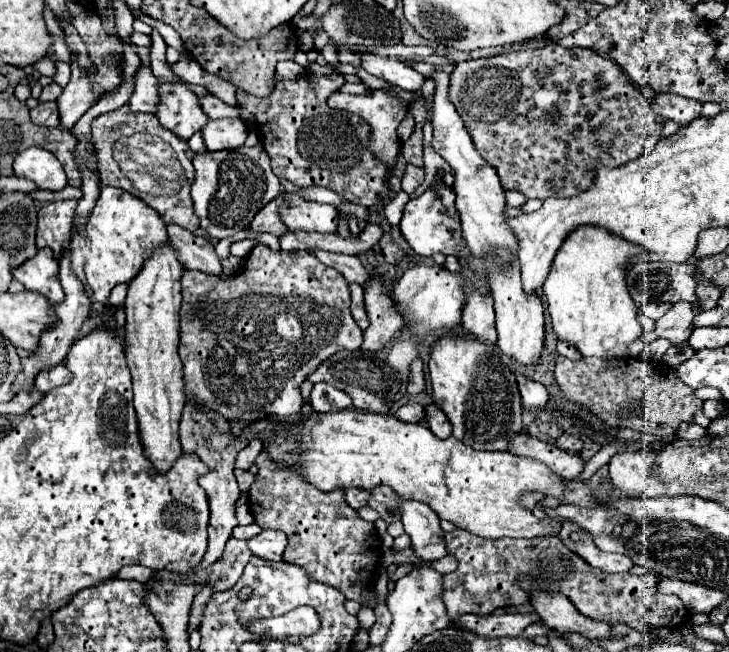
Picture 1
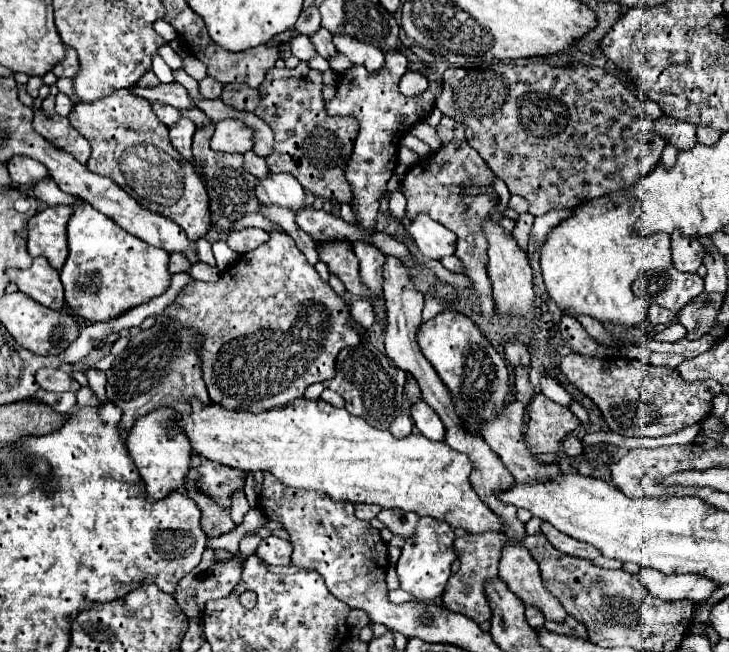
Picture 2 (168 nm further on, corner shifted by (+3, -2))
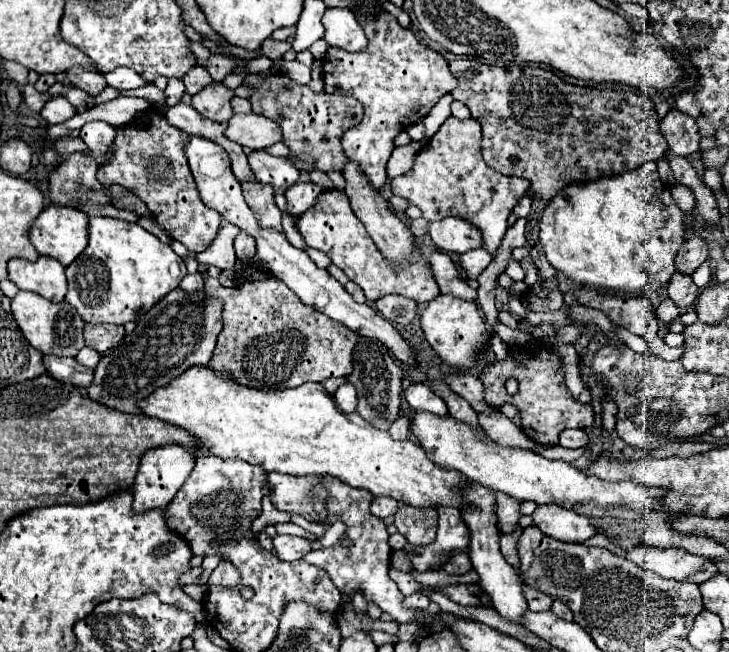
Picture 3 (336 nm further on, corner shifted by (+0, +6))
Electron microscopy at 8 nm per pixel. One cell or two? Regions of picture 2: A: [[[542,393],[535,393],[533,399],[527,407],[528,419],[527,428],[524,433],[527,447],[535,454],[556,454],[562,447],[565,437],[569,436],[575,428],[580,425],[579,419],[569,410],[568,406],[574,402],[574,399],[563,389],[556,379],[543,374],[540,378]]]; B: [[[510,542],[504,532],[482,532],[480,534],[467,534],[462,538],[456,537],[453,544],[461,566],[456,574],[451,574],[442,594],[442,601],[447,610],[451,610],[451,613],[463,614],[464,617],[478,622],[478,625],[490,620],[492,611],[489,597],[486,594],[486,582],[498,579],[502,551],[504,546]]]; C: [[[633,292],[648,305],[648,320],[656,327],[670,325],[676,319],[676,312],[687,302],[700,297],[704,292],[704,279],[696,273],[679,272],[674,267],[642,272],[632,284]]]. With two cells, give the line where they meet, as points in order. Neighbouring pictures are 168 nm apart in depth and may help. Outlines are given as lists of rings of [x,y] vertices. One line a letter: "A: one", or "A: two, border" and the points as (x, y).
A: two, border (542, 393), (555, 401), (567, 407)
B: one
C: two, border (648, 305), (652, 302), (657, 303), (675, 313)

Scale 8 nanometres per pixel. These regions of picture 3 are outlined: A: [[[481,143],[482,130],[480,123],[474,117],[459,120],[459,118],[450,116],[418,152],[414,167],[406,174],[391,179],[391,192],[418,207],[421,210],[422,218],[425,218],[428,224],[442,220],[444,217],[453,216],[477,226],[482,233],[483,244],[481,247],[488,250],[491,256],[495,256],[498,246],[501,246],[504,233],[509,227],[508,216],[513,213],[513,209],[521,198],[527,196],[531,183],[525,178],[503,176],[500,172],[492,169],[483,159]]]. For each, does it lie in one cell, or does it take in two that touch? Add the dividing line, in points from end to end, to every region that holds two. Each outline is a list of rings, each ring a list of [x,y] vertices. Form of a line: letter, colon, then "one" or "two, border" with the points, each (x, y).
A: one

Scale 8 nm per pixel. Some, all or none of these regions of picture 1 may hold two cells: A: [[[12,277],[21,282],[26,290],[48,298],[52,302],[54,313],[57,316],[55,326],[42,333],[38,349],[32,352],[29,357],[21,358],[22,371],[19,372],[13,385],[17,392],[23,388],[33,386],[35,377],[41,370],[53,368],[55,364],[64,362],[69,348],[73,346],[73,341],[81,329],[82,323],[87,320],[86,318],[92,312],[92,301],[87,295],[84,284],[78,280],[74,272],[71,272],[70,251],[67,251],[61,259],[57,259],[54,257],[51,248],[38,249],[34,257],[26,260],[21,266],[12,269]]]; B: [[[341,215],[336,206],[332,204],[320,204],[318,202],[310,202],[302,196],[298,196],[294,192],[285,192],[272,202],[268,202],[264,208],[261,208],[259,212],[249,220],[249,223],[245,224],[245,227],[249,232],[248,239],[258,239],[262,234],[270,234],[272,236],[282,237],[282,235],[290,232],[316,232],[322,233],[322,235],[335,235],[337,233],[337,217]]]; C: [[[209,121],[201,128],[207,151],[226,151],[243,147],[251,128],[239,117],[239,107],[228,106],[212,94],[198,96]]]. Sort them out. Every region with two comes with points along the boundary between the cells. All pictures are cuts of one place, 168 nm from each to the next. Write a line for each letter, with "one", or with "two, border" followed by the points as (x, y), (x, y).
A: two, border (59, 259), (58, 276), (64, 292), (64, 298), (59, 303), (53, 305)
B: two, border (282, 194), (282, 202), (277, 208), (277, 214), (288, 230)
C: two, border (238, 117), (222, 117), (209, 120)

